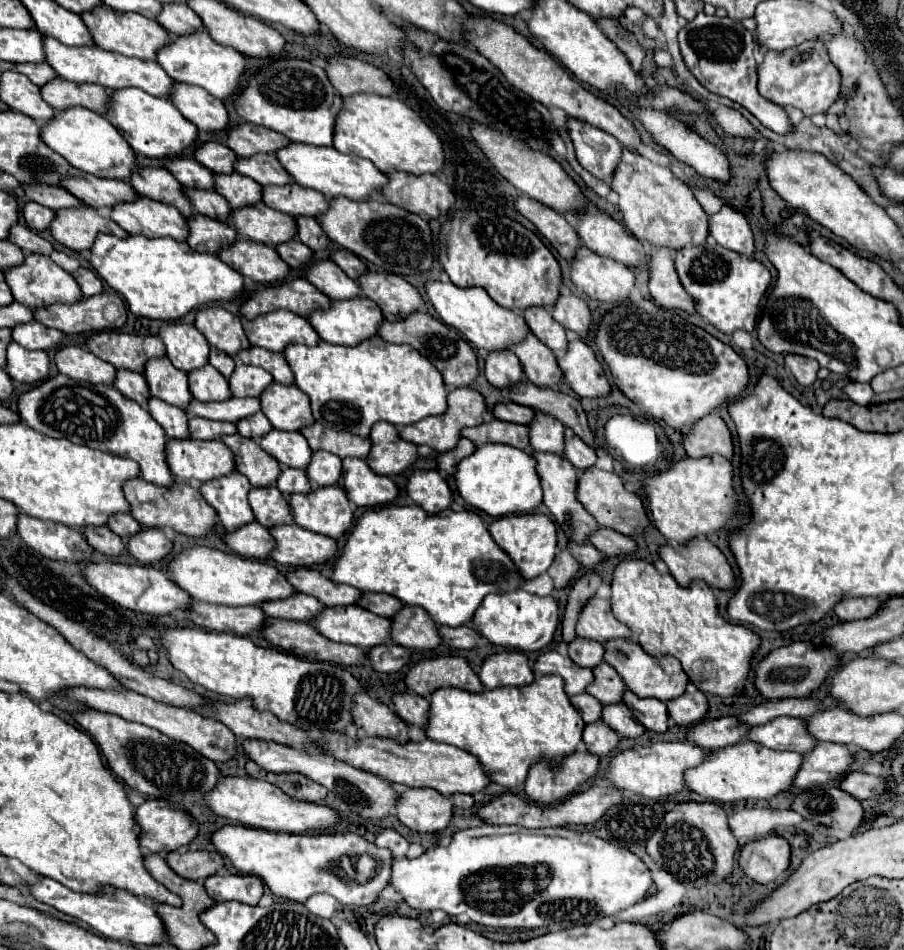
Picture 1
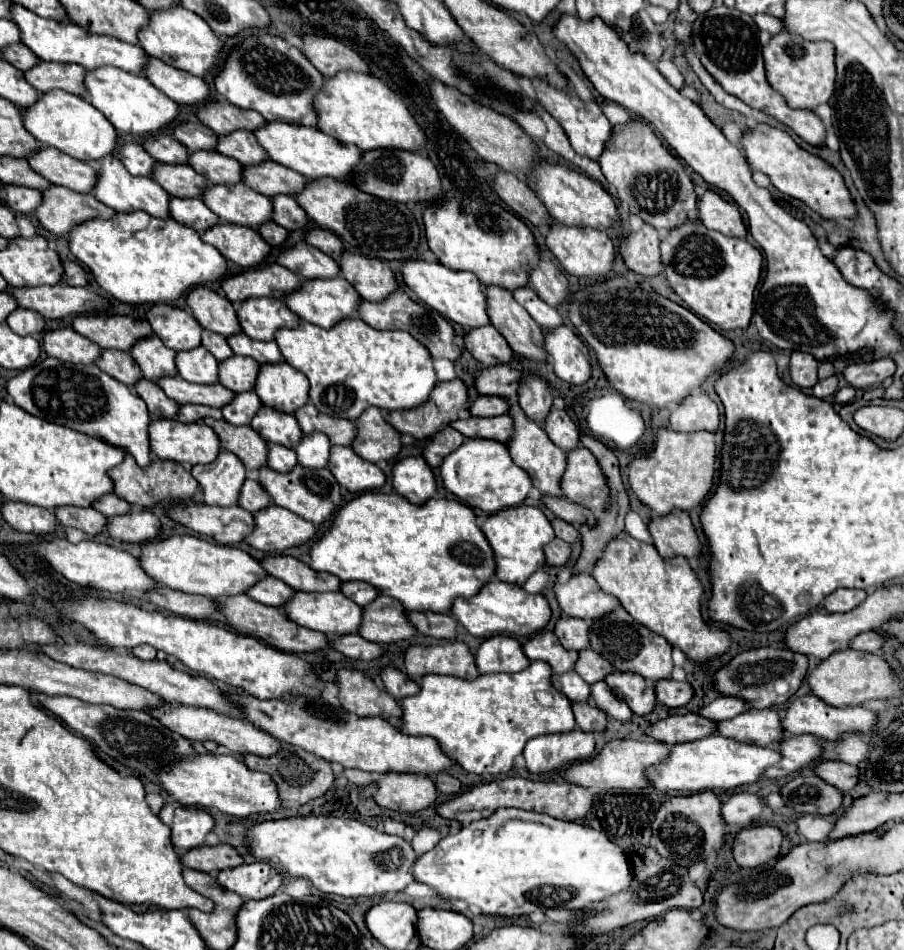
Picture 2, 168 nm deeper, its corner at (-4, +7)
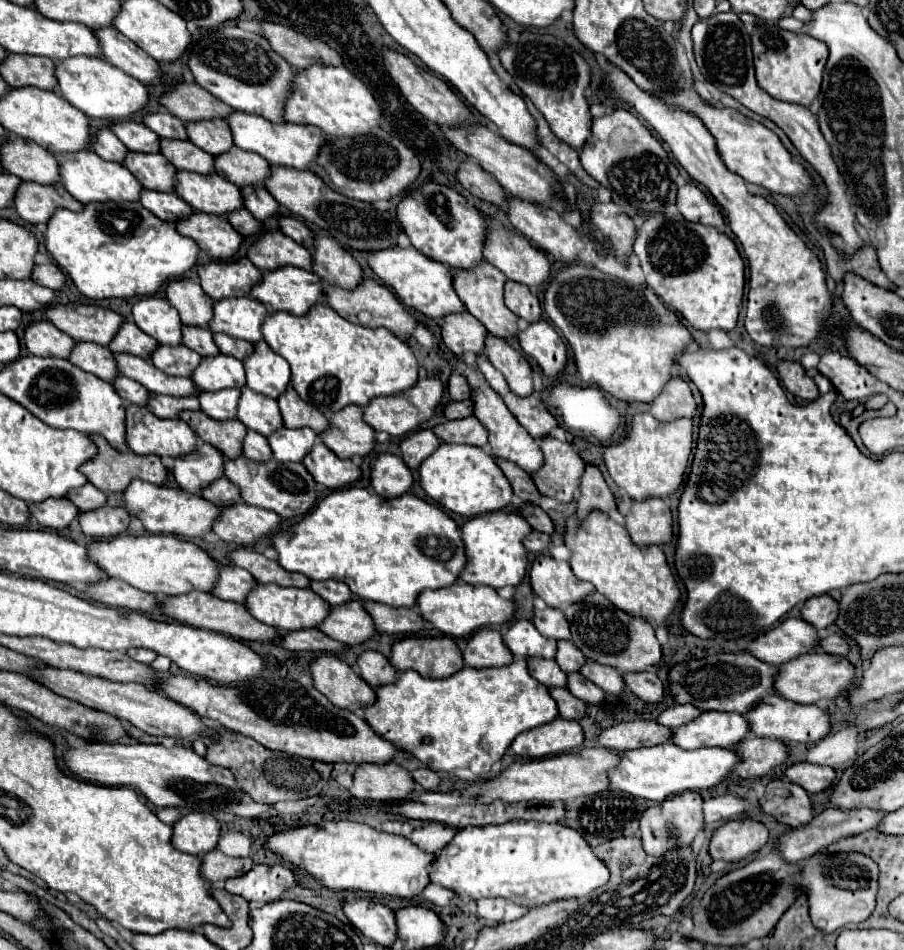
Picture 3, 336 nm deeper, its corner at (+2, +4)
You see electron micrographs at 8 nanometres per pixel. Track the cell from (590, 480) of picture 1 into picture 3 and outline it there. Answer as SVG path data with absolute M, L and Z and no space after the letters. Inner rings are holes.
M544 436L540 442L544 464L538 472L532 472L530 478L540 494L558 502L572 502L586 464L568 442L560 442L552 436Z

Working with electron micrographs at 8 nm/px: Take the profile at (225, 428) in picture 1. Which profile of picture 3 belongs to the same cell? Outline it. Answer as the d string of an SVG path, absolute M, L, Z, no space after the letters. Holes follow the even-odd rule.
M150 394L148 408L158 418L176 418L182 410L198 410L200 402L196 396L164 396L164 394Z

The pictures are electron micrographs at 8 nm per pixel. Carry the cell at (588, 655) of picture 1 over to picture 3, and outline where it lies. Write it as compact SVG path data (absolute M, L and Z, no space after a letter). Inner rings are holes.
M544 608L534 610L534 626L542 636L550 636L554 640L570 640L570 628L564 620L562 610Z

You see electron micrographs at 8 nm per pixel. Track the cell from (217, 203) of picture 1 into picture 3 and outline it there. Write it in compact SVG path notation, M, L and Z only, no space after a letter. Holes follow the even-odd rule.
M128 152L124 166L138 178L142 186L158 192L174 192L174 174L176 168L162 154L142 154Z

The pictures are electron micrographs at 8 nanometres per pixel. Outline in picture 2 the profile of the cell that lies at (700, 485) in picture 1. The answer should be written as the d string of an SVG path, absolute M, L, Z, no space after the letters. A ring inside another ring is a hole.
M658 429L654 447L634 459L628 469L628 483L636 497L650 507L658 517L666 517L672 509L690 511L702 505L714 491L718 468L718 450L712 433L674 433L672 429Z

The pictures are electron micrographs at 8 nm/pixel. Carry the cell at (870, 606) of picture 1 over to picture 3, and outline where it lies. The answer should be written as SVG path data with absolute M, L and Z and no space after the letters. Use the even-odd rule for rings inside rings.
M824 594L824 596L814 596L812 600L806 600L804 606L800 608L800 618L812 624L816 630L822 630L836 620L836 612L838 612L836 600Z

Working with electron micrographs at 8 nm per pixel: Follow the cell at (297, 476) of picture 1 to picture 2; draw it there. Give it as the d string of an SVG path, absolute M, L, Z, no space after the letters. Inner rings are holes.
M270 445L270 463L268 467L278 473L290 473L298 465L296 453L292 449L286 449L282 445Z

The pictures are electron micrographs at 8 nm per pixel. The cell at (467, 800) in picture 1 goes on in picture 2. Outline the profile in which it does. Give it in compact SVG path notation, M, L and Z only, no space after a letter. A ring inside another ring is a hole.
M448 773L436 775L434 781L438 785L438 791L444 793L444 795L448 795L448 797L454 797L454 795L460 795L462 793L462 783L456 777L448 775Z

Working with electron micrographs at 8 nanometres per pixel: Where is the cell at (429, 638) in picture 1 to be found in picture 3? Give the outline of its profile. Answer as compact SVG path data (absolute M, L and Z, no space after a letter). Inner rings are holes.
M348 600L346 604L332 606L332 608L328 616L316 626L332 640L354 646L368 640L372 634L376 634L376 630L372 628L372 620L368 620L368 612L360 608L358 600Z

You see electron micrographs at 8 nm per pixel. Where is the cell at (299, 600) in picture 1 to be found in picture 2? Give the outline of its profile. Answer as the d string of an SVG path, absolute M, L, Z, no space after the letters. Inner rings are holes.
M266 577L266 581L260 581L258 585L254 585L254 589L250 589L248 595L254 601L260 601L272 607L284 607L296 595L296 591L276 577Z

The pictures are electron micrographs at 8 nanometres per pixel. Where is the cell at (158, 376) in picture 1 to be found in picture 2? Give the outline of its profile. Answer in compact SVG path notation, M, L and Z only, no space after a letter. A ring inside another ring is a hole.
M156 335L142 339L138 345L134 345L130 353L140 365L142 375L152 383L158 383L162 377L178 375L176 353L166 345L162 345L162 341Z

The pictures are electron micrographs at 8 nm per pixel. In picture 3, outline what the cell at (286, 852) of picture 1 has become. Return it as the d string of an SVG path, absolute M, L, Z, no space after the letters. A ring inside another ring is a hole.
M332 820L320 826L300 826L278 832L266 842L266 848L294 866L304 868L334 892L362 890L390 894L396 898L422 894L422 890L430 884L428 866L436 858L434 854L420 850L410 838L378 832L366 824L350 820Z

